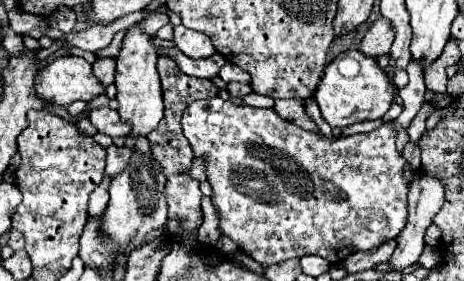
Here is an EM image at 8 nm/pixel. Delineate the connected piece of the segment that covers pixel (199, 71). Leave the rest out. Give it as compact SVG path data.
M159 47L157 49L159 55L171 55L171 59L175 59L177 67L191 77L201 77L201 79L213 79L217 77L219 67L225 63L225 57L215 53L209 59L189 59L187 55L181 55L181 51L177 51L177 47Z

